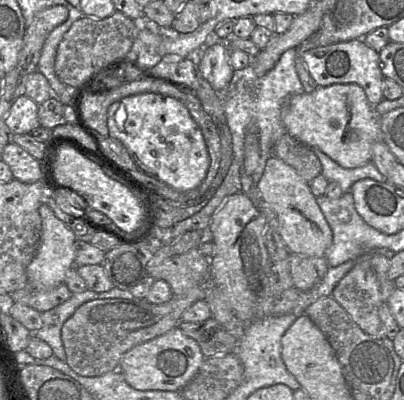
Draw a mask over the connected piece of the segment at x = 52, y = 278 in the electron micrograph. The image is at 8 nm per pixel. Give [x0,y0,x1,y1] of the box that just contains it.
[26,203,75,288]

